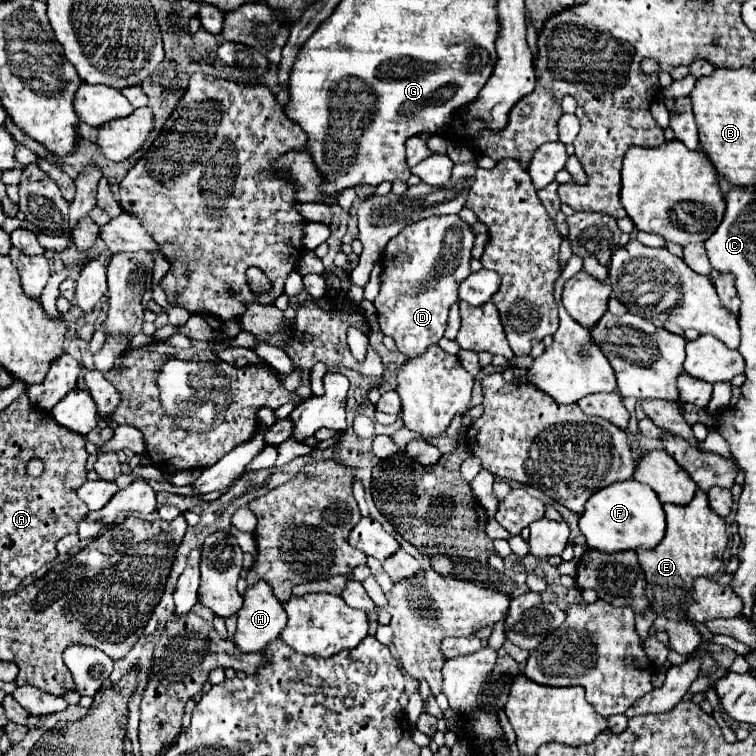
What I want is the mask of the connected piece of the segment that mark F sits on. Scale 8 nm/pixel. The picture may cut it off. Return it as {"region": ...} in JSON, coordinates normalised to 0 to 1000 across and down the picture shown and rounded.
{"region":[[[839,632],[807,640],[788,651],[772,672],[772,680],[765,690],[775,720],[783,728],[794,730],[823,730],[823,728],[841,728],[841,725],[862,725],[873,720],[881,701],[881,683],[876,675],[873,661],[868,659],[865,648],[854,640],[841,638]]]}

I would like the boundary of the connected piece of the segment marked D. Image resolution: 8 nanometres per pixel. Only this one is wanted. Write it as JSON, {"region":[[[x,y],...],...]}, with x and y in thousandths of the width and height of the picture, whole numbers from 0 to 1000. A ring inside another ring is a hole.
{"region":[[[571,286],[537,299],[521,312],[505,339],[503,386],[495,397],[508,442],[521,447],[537,474],[556,471],[569,455],[582,452],[593,426],[593,410],[606,399],[606,376],[624,360],[622,331],[627,307],[601,286]]]}

